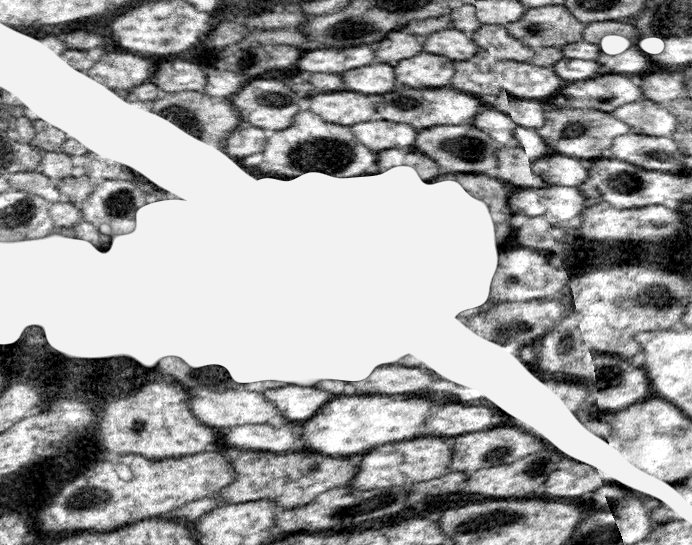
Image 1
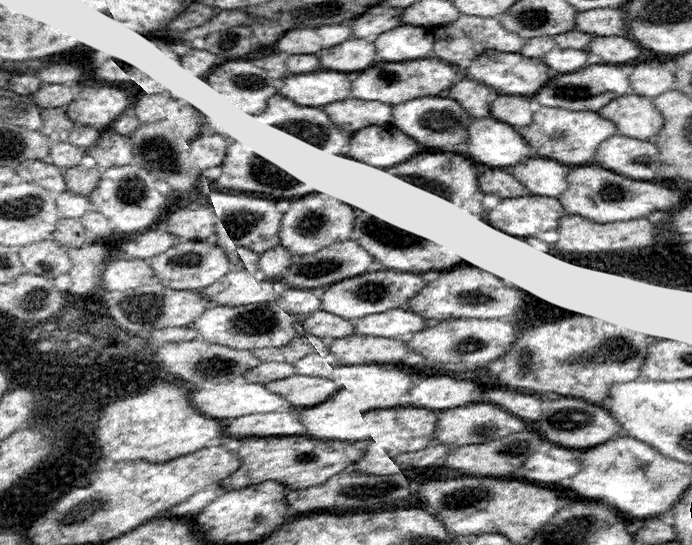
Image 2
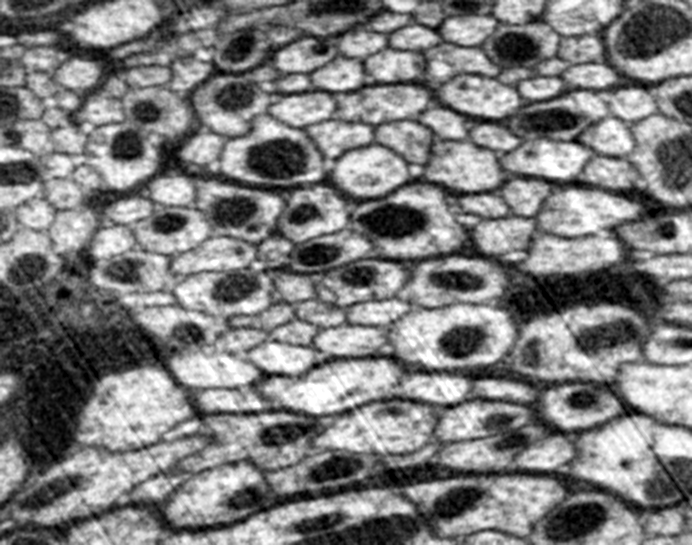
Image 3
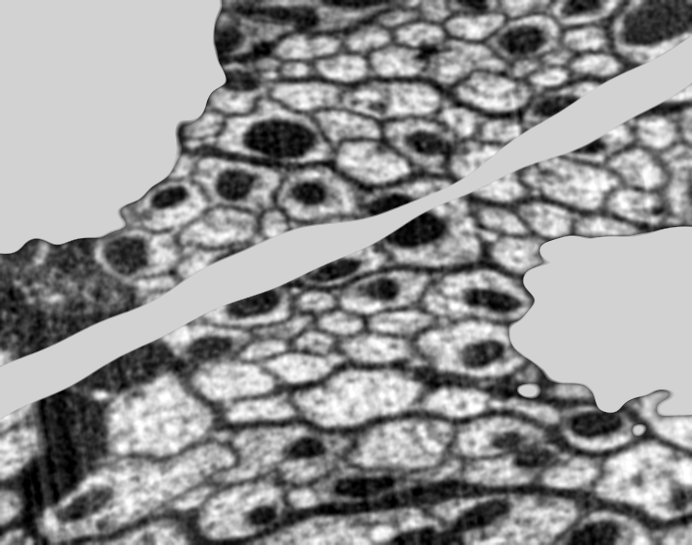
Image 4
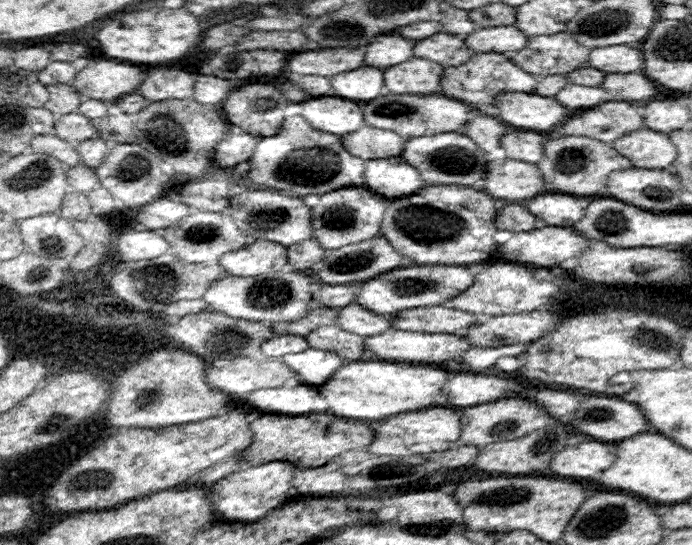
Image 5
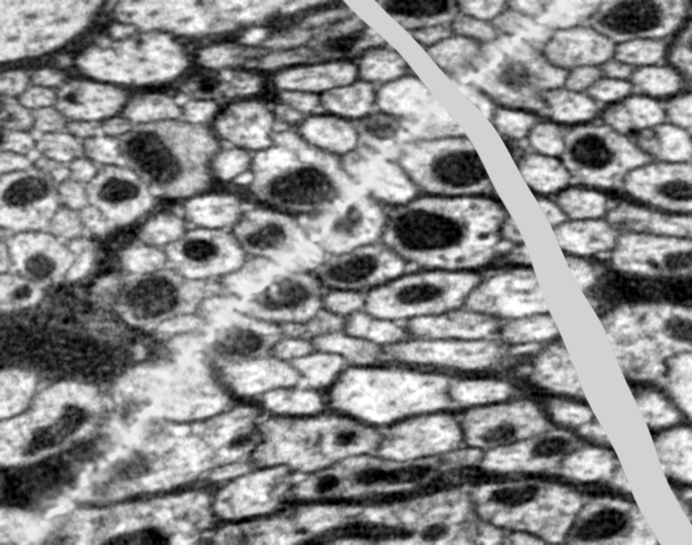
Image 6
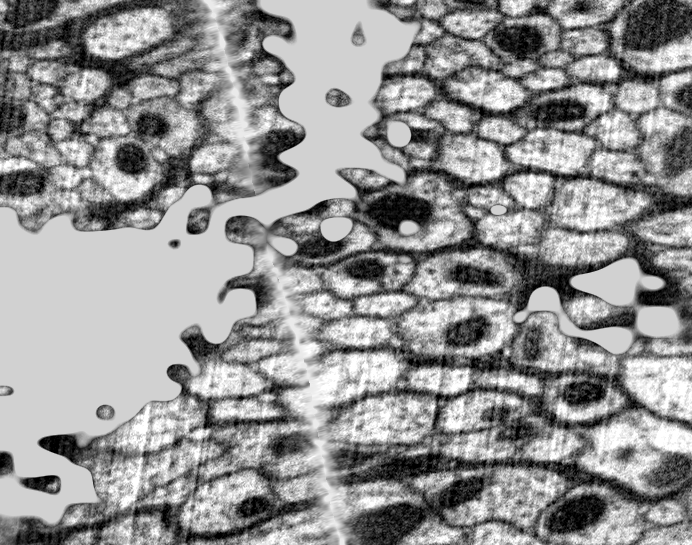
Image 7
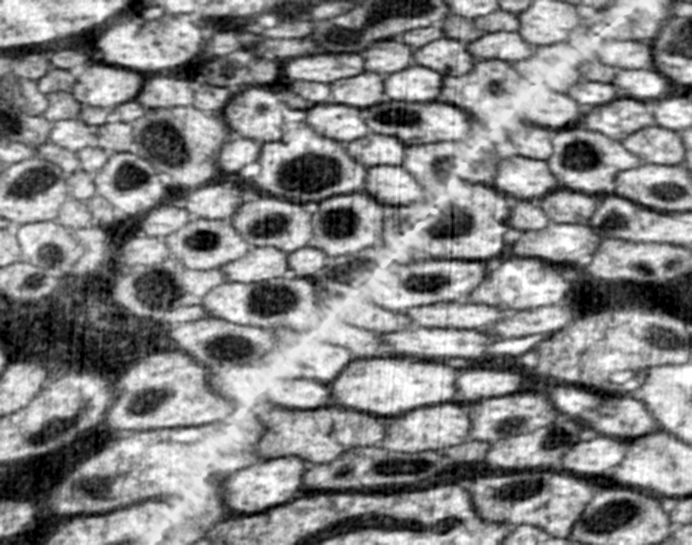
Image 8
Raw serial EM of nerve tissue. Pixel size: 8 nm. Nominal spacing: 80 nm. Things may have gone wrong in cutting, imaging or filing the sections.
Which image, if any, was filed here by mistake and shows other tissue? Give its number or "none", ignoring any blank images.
none

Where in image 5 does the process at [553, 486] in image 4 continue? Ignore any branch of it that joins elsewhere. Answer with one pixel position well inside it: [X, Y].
[583, 459]

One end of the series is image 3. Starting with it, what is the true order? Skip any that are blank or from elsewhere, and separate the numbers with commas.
3, 7, 4, 2, 1, 5, 8, 6

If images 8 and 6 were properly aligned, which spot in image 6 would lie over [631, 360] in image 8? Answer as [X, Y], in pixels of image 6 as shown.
[650, 348]

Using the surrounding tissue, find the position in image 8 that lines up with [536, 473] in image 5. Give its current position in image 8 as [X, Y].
[541, 468]

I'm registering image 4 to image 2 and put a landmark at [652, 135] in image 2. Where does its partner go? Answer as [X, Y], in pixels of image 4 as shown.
[668, 189]

